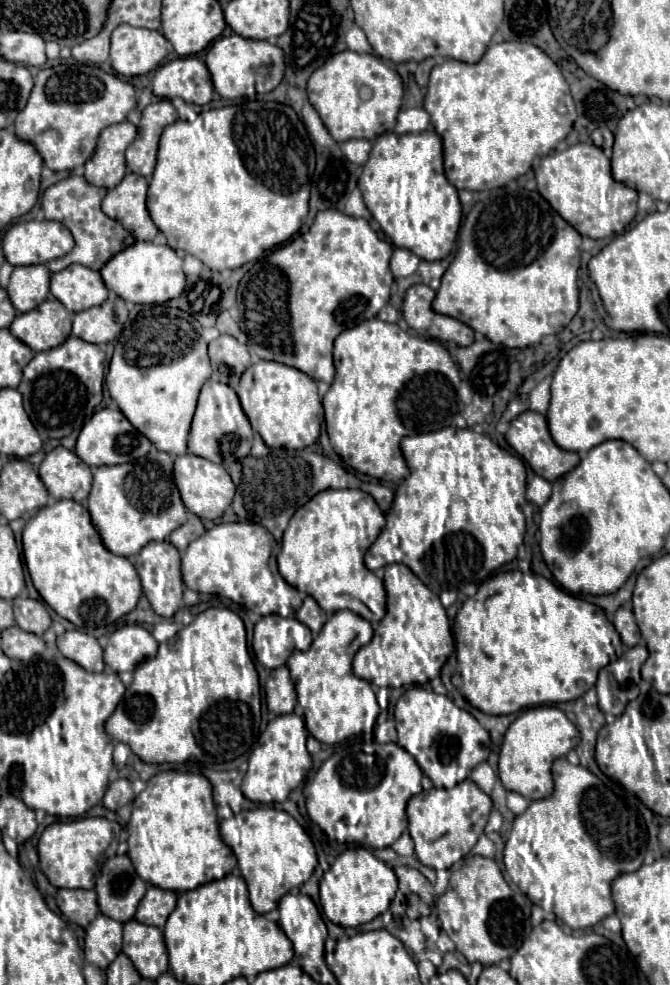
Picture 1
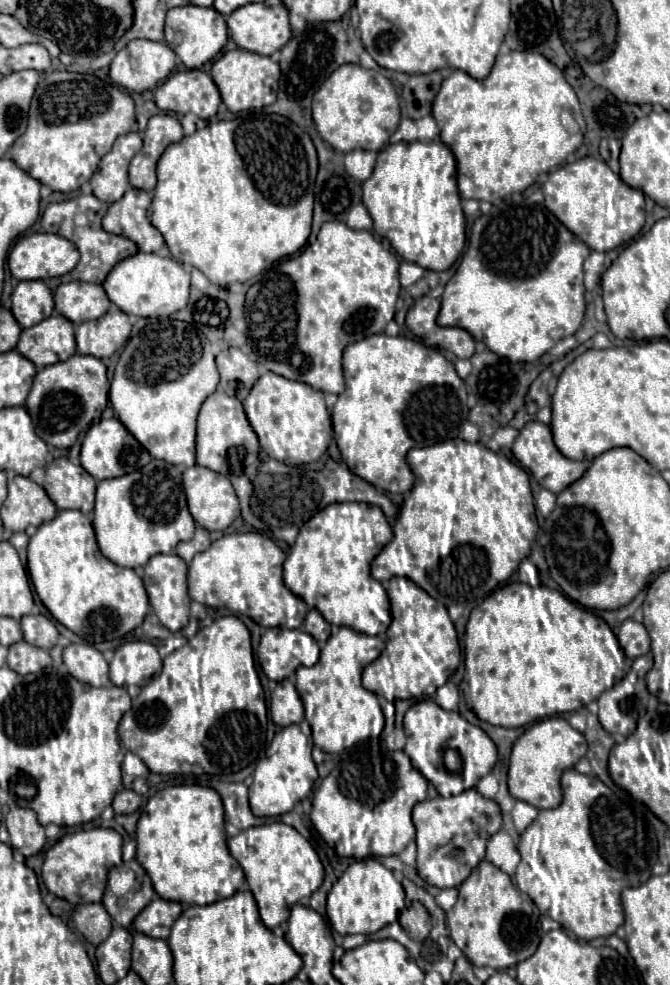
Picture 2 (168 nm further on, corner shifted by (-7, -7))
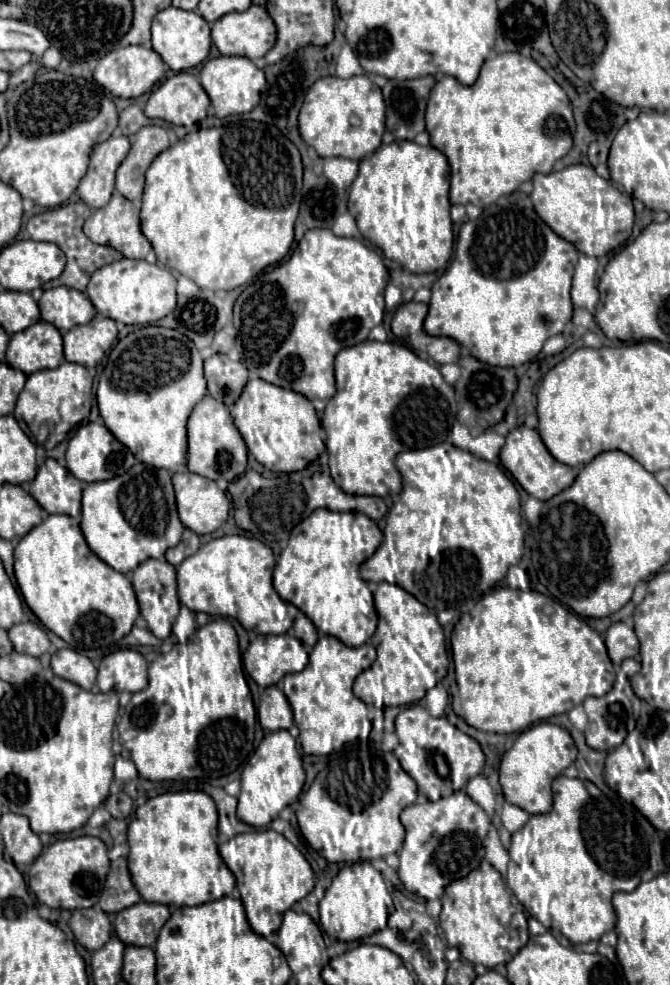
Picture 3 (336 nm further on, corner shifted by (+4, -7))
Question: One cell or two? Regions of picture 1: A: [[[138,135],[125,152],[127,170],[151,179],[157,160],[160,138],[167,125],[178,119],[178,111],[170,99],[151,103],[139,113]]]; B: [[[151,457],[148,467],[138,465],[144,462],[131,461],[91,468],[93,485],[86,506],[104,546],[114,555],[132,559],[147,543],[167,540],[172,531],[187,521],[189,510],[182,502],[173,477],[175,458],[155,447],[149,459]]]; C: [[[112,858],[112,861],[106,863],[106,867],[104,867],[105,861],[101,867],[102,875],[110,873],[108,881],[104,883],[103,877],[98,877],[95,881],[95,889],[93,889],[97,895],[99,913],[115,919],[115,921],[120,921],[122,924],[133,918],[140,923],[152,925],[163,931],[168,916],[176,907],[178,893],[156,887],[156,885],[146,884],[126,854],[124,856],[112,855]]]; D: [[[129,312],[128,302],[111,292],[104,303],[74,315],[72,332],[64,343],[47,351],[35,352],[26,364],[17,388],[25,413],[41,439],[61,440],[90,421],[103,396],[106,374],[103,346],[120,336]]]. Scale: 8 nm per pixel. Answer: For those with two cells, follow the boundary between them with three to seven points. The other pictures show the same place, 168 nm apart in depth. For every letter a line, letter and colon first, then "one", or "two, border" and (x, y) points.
A: one
B: one
C: two, border (149, 885), (139, 900), (133, 917)
D: two, border (71, 334), (87, 340), (102, 347)

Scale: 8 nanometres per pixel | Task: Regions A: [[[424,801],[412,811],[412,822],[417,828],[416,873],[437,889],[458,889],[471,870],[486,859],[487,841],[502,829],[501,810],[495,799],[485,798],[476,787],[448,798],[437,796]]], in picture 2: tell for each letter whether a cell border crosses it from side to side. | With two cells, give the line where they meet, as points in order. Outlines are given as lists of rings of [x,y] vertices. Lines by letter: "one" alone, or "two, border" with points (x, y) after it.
A: one

